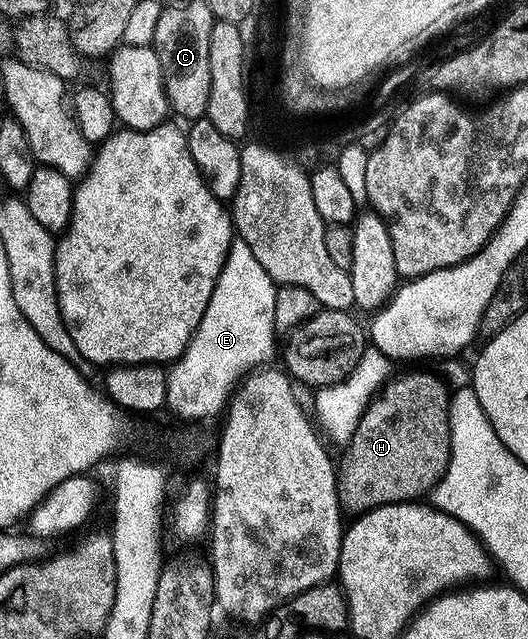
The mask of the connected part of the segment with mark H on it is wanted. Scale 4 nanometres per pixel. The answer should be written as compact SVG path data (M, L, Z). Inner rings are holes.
M415 370L412 374L401 375L400 378L398 376L392 377L379 387L377 396L371 399L371 403L367 405L365 412L360 414L359 423L355 425L355 430L349 436L349 441L345 446L347 455L343 458L343 466L341 462L341 473L337 478L339 483L339 504L348 515L358 516L366 514L367 511L378 506L393 504L394 502L414 502L430 495L438 482L445 476L447 465L451 459L451 396L452 391L447 390L446 384L437 375L430 374L427 370Z

